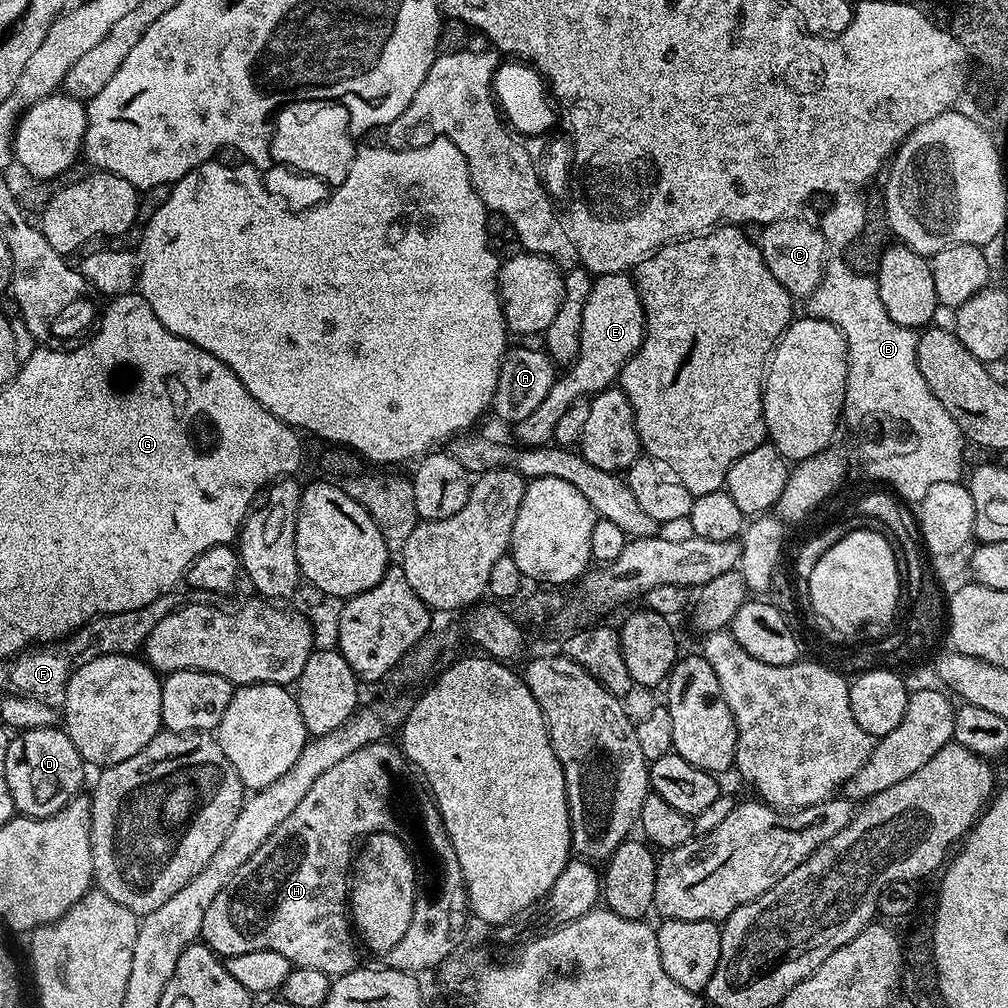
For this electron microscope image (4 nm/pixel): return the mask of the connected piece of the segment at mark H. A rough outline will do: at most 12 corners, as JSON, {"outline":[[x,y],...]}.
{"outline":[[399,747],[330,766],[218,890],[203,943],[357,967],[350,869],[389,832],[418,877],[387,967],[436,970],[470,921]]}

